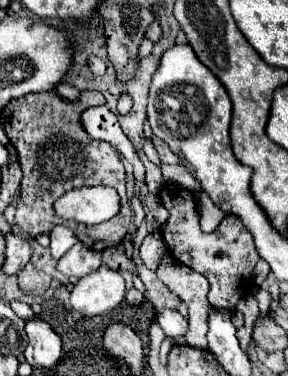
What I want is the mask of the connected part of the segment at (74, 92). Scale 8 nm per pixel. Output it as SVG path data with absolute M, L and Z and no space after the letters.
M60 83L60 85L54 89L54 93L60 95L60 97L64 97L64 99L68 99L68 101L76 101L76 99L80 97L80 91L78 91L76 87L68 85L68 83Z

